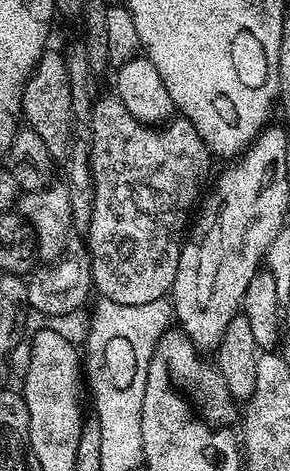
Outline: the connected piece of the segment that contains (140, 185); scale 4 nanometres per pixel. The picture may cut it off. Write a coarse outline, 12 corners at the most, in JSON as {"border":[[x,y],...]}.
{"border":[[94,100],[93,288],[123,304],[175,283],[209,169],[191,122]]}

